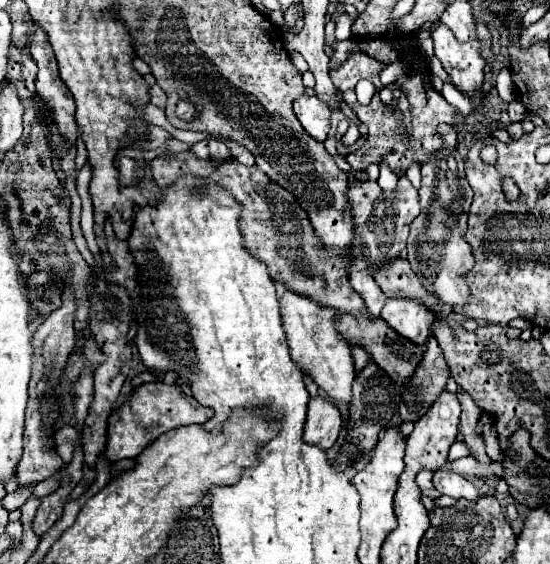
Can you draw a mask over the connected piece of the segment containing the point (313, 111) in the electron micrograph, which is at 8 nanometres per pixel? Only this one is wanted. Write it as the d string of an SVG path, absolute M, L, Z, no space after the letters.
M315 96L297 98L293 102L293 108L305 132L311 134L311 138L315 138L317 142L325 142L331 128L331 110L327 110L327 106L323 106L323 102L319 102L319 98Z

